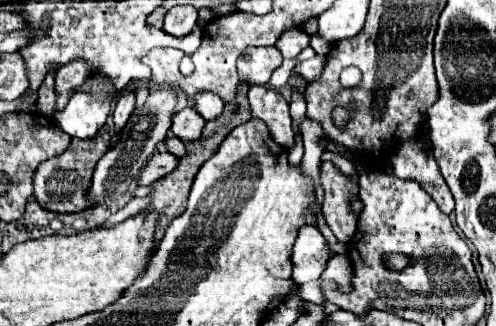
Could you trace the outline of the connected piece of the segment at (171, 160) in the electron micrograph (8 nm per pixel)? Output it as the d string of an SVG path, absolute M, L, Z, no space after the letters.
M168 151L154 153L152 159L146 163L144 171L140 173L138 185L150 185L150 183L154 183L156 179L160 179L160 177L168 175L170 171L174 171L176 165L178 165L178 157L176 155L170 155Z

